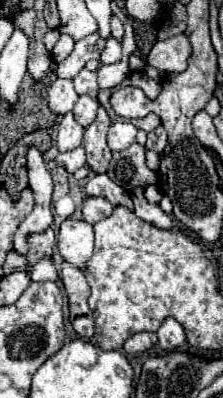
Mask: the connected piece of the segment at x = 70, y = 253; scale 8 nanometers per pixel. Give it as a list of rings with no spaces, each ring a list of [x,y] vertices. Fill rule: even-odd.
[[[65,219],[59,227],[57,247],[67,263],[83,269],[93,255],[93,225],[87,221]]]

